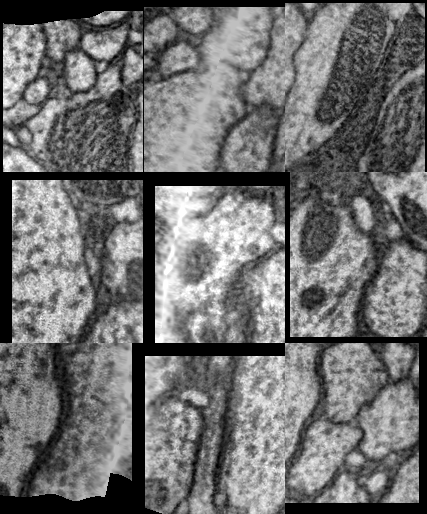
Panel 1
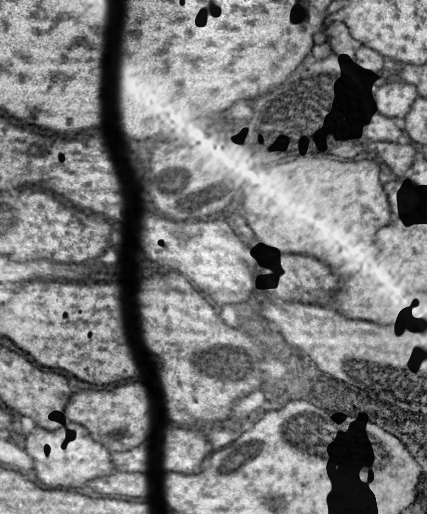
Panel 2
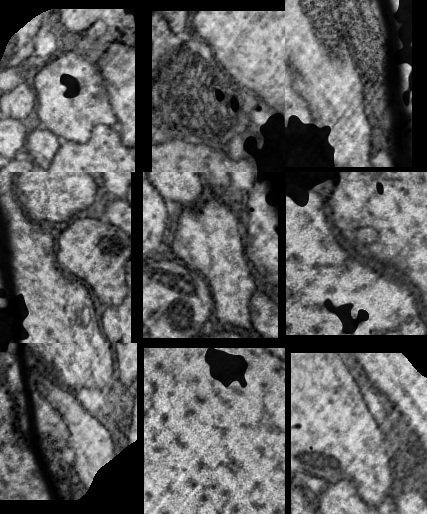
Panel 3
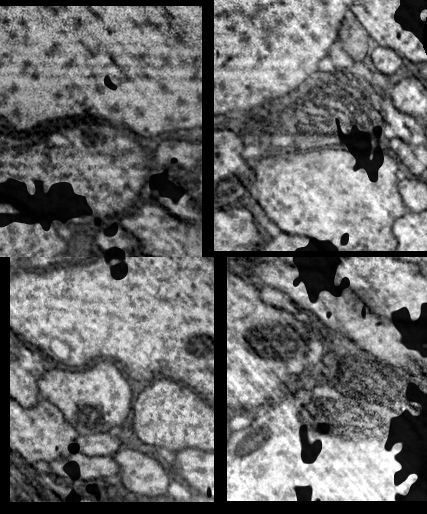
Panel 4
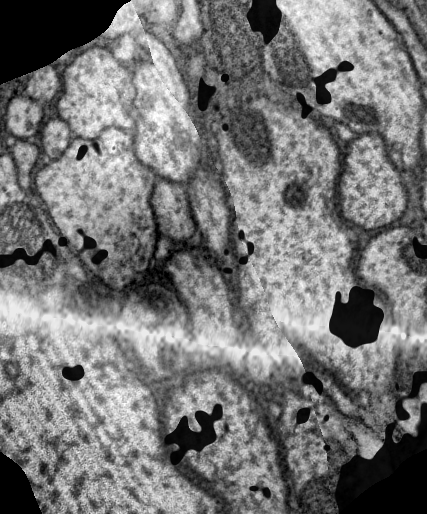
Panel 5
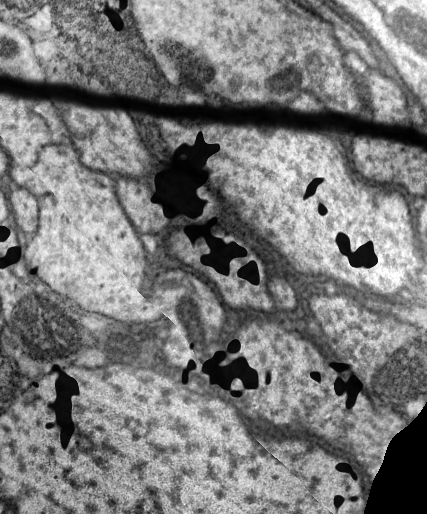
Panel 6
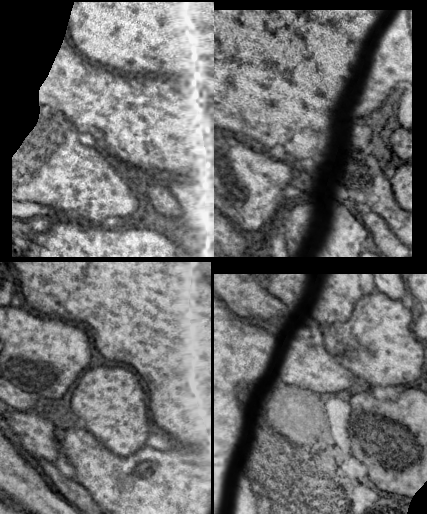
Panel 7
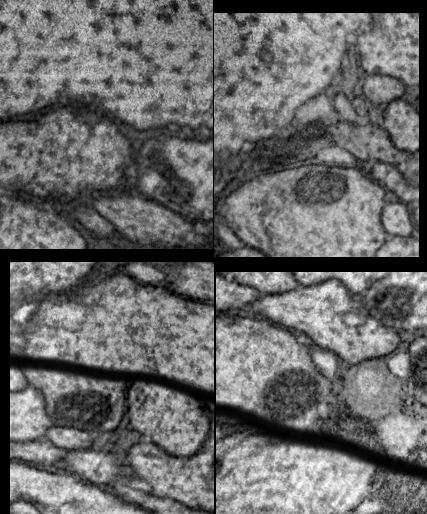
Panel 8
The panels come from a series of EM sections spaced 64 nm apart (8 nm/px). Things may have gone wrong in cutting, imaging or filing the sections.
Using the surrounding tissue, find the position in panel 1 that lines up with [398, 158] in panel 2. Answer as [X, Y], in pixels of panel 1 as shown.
[138, 67]

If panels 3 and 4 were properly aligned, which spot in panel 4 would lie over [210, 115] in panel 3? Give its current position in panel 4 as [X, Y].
[310, 111]

